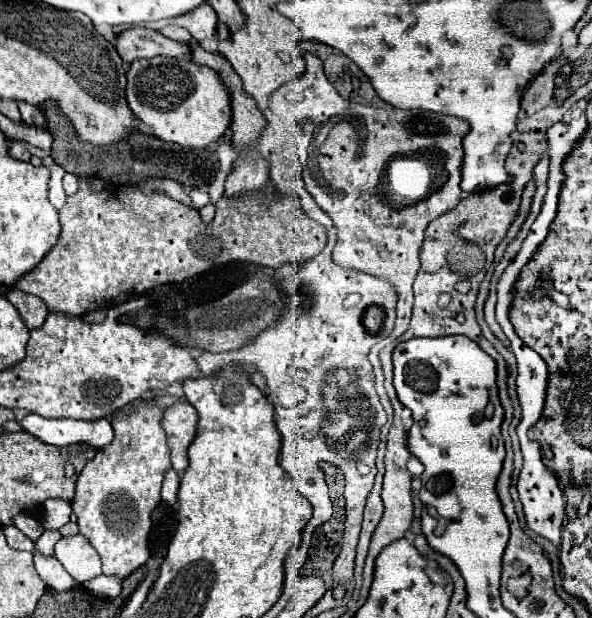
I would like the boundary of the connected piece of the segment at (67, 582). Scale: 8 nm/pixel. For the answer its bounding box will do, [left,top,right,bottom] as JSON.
[34,553,78,591]

